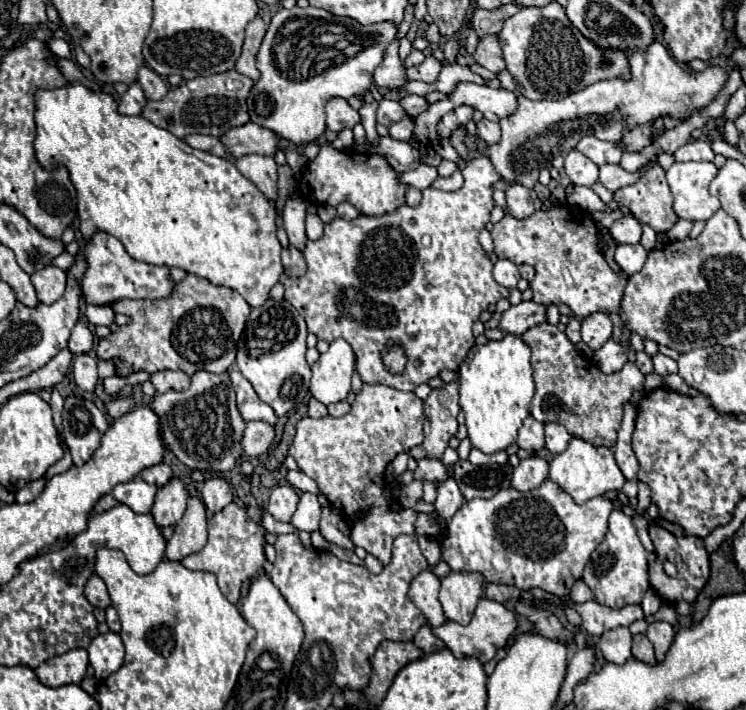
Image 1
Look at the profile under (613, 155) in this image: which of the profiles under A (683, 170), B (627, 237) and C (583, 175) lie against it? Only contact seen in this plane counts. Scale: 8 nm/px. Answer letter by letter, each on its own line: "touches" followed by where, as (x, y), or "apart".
A: apart
B: apart
C: touches (588, 157)

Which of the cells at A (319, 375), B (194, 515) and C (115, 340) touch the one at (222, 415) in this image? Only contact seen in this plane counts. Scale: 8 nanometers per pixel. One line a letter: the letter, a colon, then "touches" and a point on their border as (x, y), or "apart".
A: apart
B: apart
C: touches (209, 371)

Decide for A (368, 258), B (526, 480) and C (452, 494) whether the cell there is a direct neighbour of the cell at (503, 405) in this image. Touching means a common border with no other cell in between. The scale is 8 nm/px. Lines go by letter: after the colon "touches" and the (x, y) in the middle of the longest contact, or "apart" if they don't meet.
A: touches (466, 357)
B: apart
C: apart

